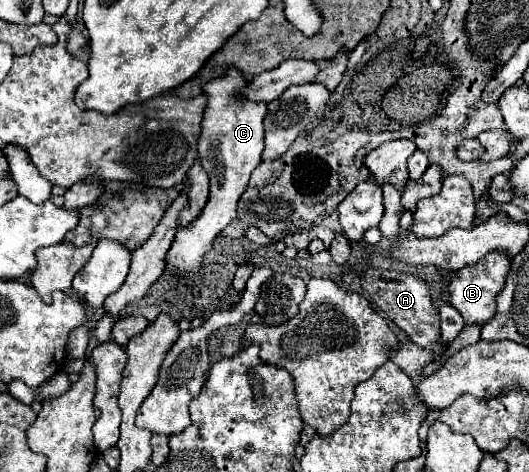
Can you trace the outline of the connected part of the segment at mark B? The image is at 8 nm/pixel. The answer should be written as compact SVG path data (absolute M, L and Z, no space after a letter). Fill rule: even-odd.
M494 251L494 253L488 253L484 259L480 259L476 265L456 271L448 279L446 291L450 295L450 305L460 311L466 325L484 325L492 319L492 315L496 311L496 295L504 287L508 269L510 269L510 257L506 253Z

